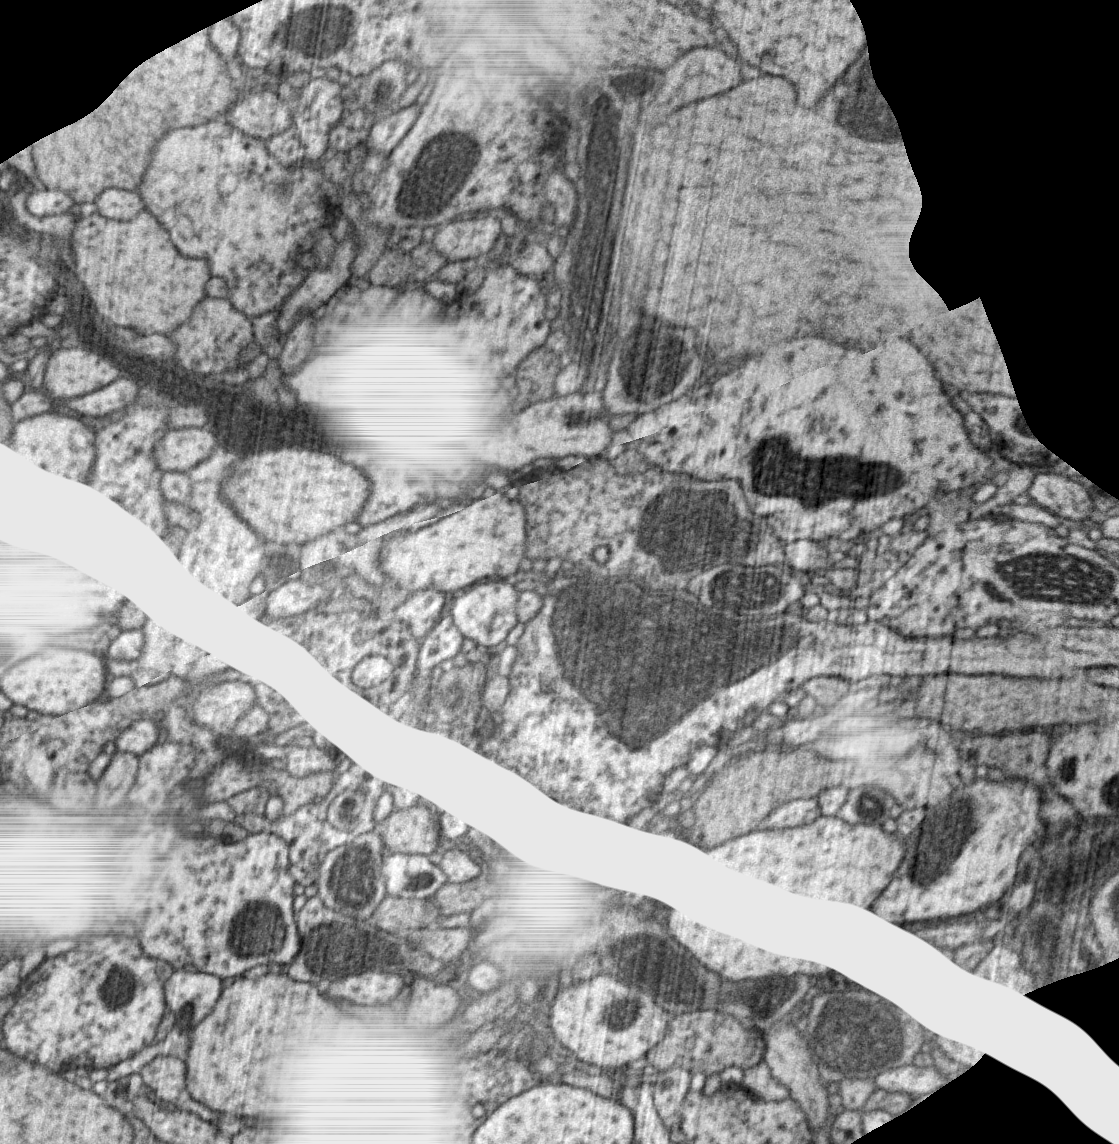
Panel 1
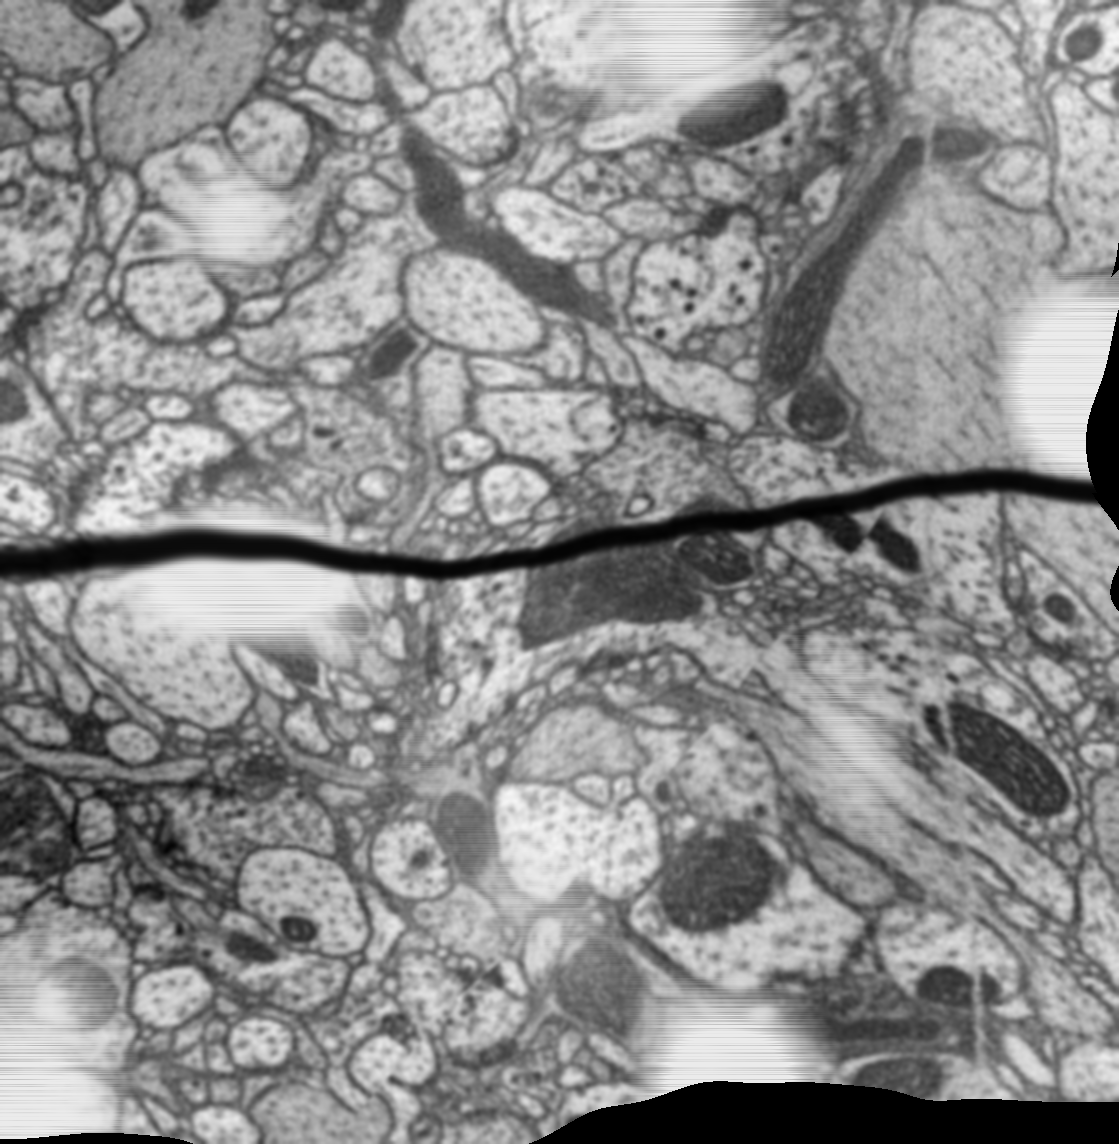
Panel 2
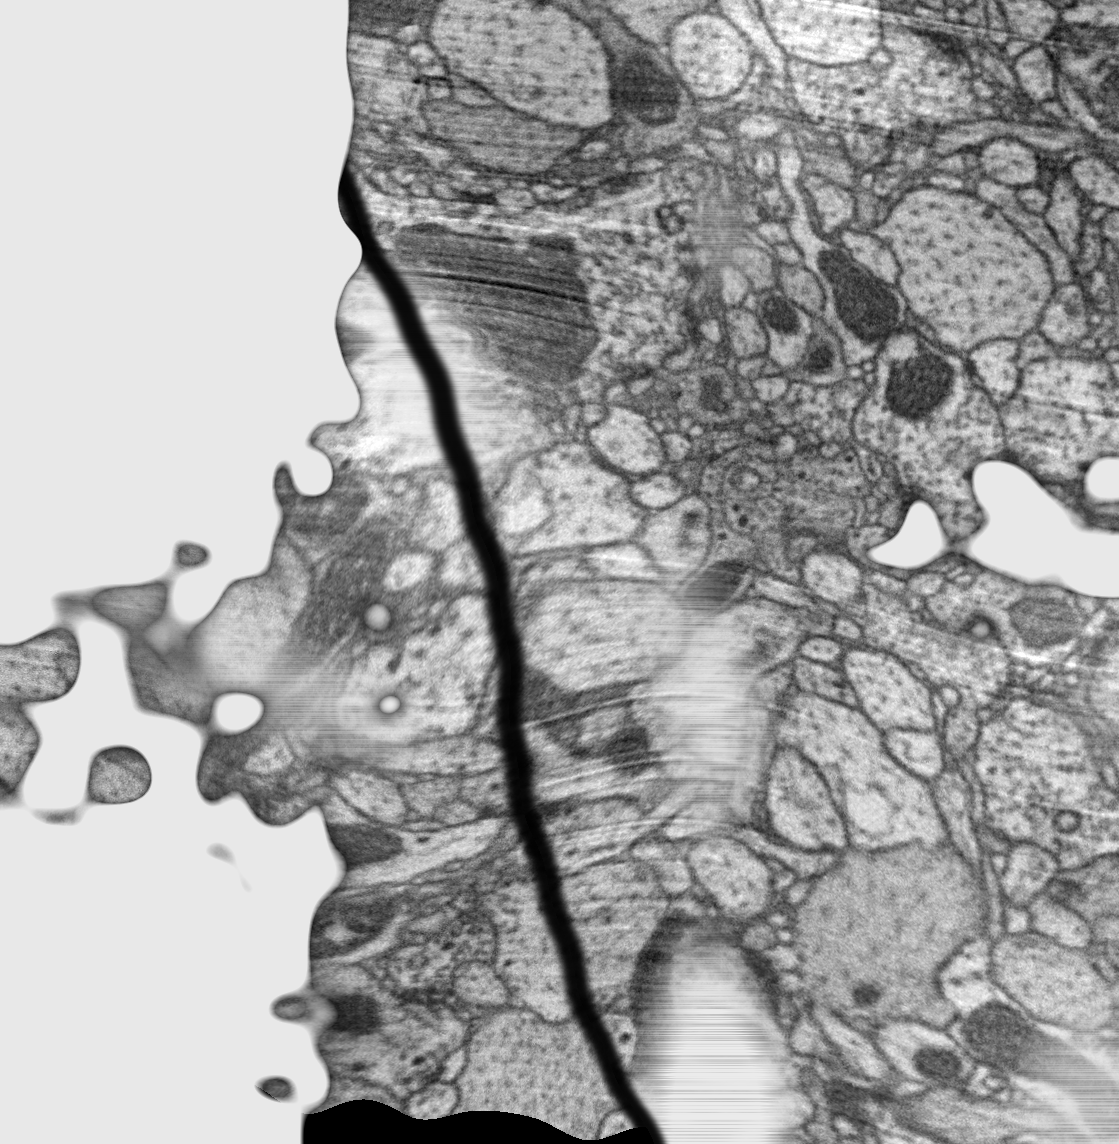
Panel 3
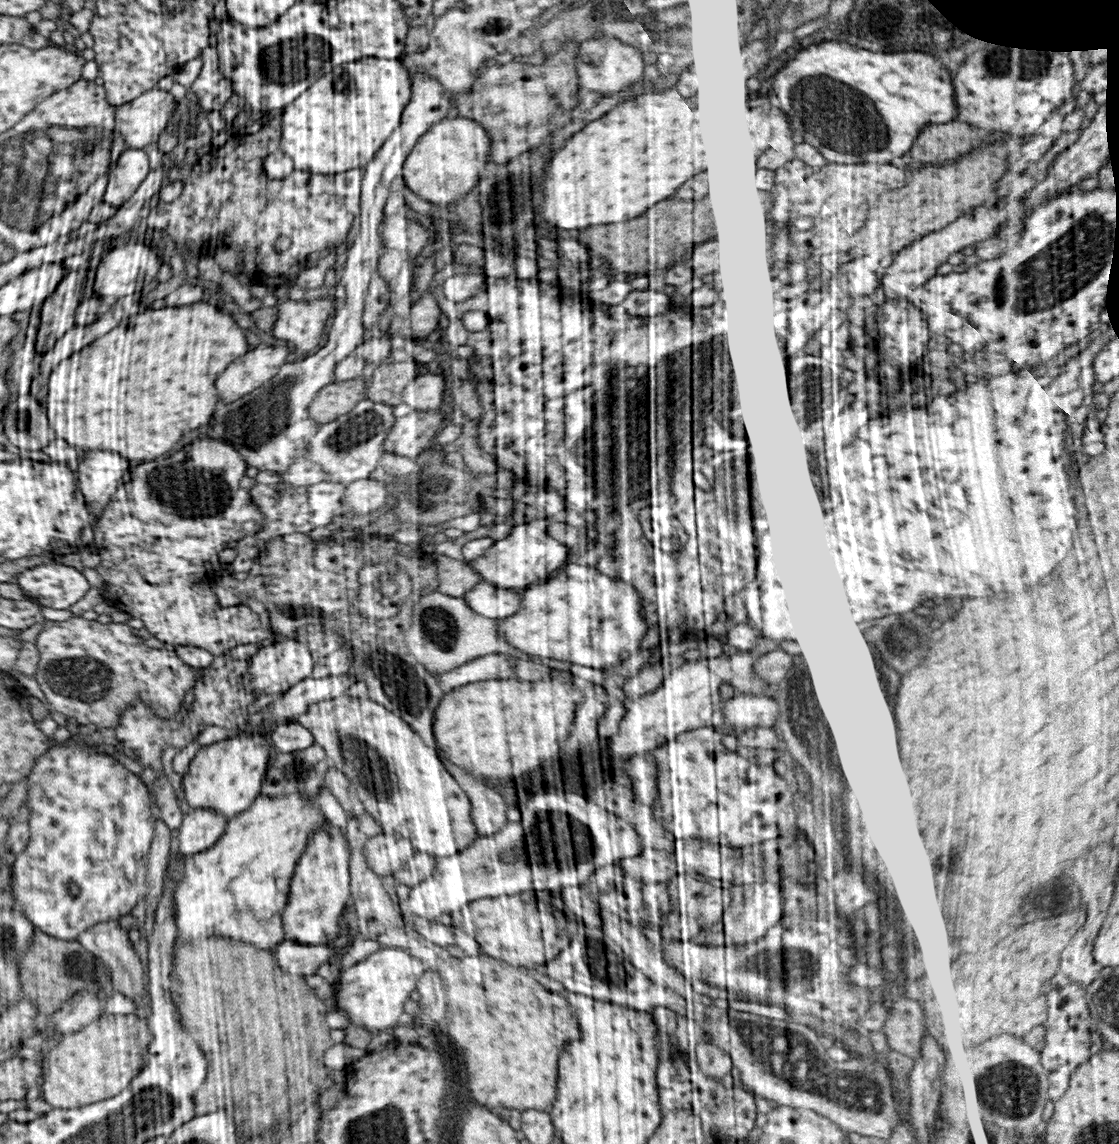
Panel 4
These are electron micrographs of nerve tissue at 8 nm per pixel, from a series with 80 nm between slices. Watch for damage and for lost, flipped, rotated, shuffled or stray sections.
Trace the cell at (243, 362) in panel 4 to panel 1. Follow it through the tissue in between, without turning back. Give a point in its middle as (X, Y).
(369, 986)

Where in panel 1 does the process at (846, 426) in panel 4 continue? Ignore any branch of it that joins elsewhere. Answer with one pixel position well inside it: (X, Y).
(804, 555)

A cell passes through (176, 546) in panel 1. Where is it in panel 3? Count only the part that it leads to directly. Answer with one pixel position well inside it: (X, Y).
(771, 688)

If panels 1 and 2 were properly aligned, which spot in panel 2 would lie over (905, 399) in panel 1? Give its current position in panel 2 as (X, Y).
(965, 510)

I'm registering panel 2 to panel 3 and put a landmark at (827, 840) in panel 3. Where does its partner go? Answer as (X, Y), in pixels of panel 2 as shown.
(246, 120)

